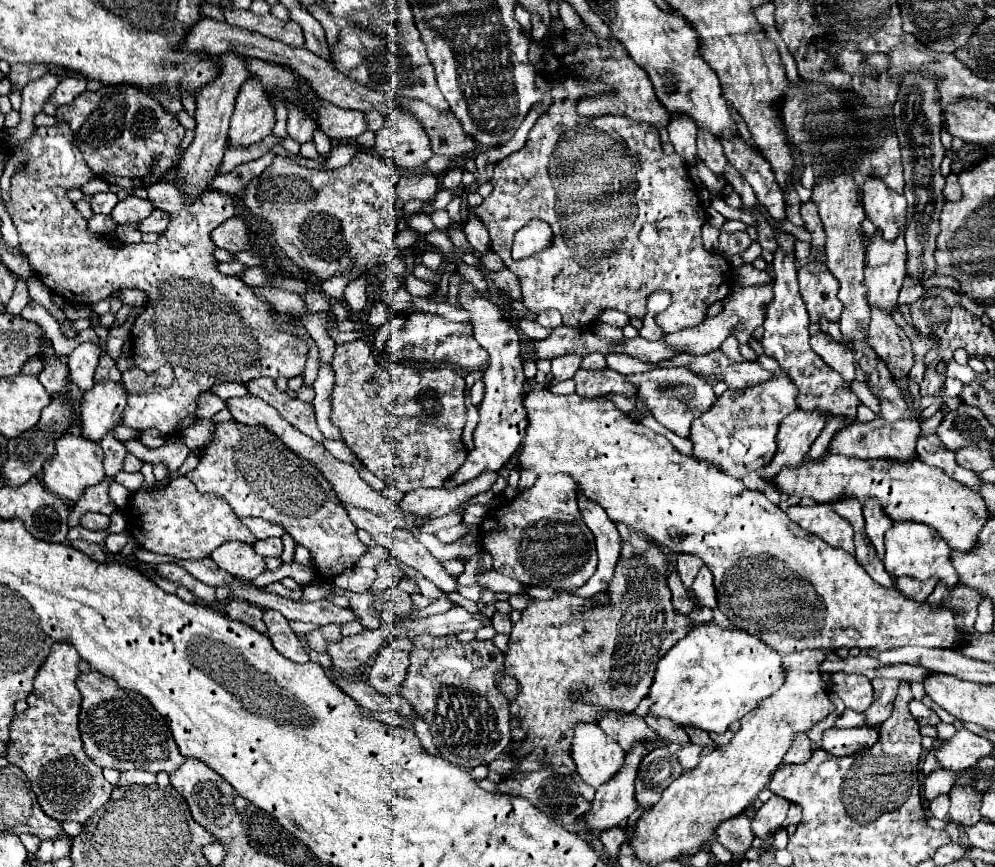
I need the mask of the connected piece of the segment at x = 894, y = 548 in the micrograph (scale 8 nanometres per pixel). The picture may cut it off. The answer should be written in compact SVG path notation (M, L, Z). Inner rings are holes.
M893 522L893 526L887 530L887 536L885 536L883 564L893 580L899 576L913 576L917 580L939 576L939 580L943 580L951 588L959 580L951 564L951 548L947 546L947 542L933 528L919 522Z

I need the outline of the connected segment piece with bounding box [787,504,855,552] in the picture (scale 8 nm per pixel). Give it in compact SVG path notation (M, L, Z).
M815 504L815 506L791 506L787 510L787 516L791 522L799 524L809 534L819 536L833 548L843 548L847 552L853 552L853 528L843 520L839 514L833 512L827 504Z

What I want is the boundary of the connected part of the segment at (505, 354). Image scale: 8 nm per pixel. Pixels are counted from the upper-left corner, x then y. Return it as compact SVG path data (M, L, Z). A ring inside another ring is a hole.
M471 282L461 284L459 290L459 304L471 312L473 328L475 328L475 340L489 352L489 368L485 370L483 382L485 382L485 398L479 406L481 418L473 432L475 448L467 454L465 464L451 476L453 482L463 484L471 478L479 476L487 470L501 470L509 458L515 454L515 450L521 446L525 428L527 428L527 412L523 408L523 392L525 392L525 376L523 376L523 364L521 364L521 340L515 330L515 326L501 318L503 310L495 306L493 302L485 298L475 298L475 286Z

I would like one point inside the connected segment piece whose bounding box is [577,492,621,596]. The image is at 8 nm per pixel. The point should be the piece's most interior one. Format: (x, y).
(608, 541)

